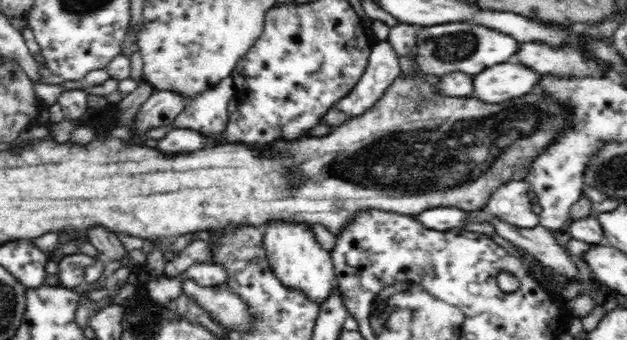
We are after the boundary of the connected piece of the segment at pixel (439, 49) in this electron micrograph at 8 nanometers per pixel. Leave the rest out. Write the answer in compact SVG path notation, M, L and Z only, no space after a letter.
M447 23L424 27L417 34L415 62L424 75L444 76L450 72L475 75L495 64L512 61L518 50L518 42L506 34L472 23Z

